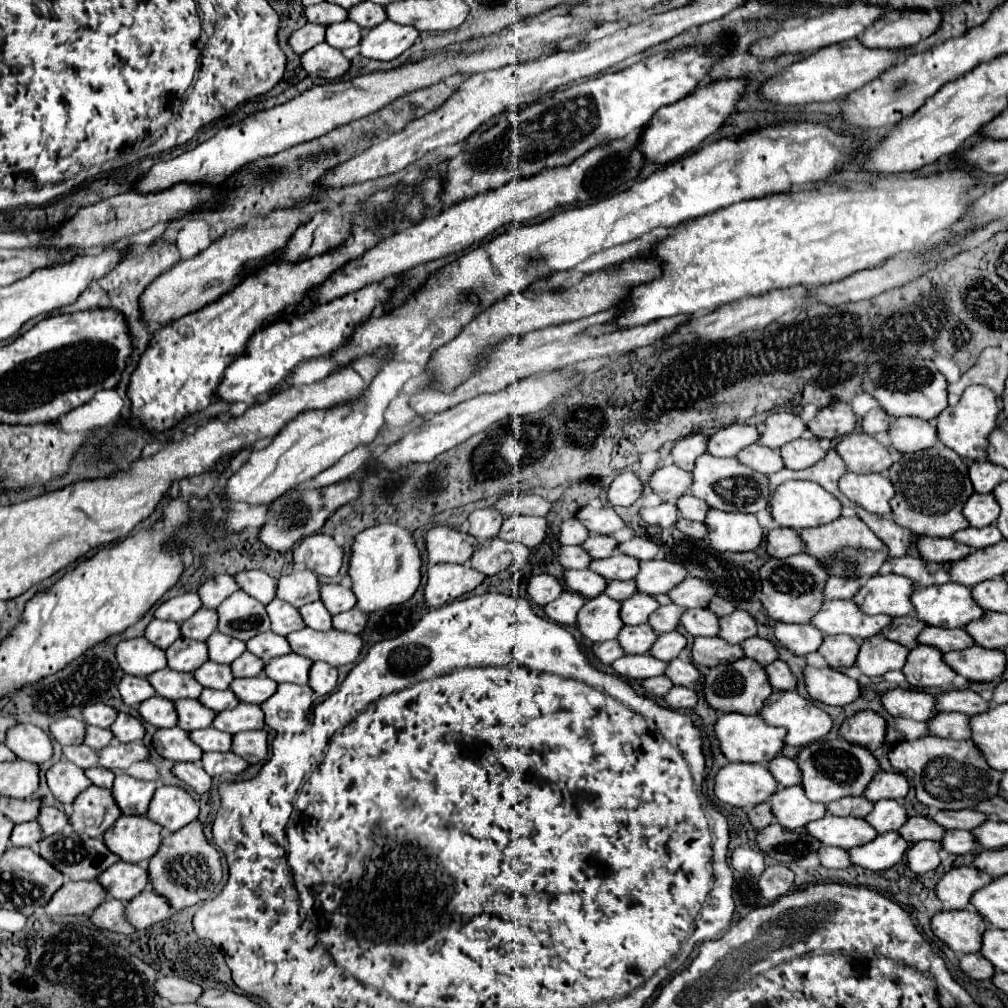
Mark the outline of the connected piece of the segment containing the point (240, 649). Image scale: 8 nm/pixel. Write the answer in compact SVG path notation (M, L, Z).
M216 632L214 636L210 636L206 644L208 644L210 660L220 664L232 664L240 654L246 652L246 642L232 636L222 636L222 632Z

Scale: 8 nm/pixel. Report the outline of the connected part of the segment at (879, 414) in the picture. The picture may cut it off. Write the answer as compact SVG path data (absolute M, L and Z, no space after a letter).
M874 408L874 410L870 410L870 412L862 418L862 430L864 430L866 434L888 432L888 428L890 428L890 420L892 420L892 416L890 416L886 410L882 410L882 408Z

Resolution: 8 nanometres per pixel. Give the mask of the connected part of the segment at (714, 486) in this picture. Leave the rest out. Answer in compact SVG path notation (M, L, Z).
M706 452L696 460L692 476L694 476L694 482L692 482L692 488L690 488L692 496L702 498L710 508L726 510L726 512L756 514L756 512L760 512L768 506L768 500L770 500L768 476L762 474L762 472L752 470L746 464L742 464L736 456L718 458L718 456L710 456Z

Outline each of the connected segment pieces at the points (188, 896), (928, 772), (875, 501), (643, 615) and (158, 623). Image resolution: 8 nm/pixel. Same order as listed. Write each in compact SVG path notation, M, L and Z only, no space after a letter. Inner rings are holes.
M194 820L162 840L160 850L150 860L148 872L152 888L156 892L162 892L174 910L182 910L214 896L214 890L222 880L222 862L218 850L206 840L204 826Z
M924 736L918 740L902 740L890 752L888 758L894 770L902 774L912 772L916 798L938 810L962 810L974 808L978 802L994 798L1000 790L1000 780L1004 772L998 772L986 764L982 752L972 744L972 740L946 740L938 736Z
M846 472L840 480L840 490L856 504L878 516L890 516L890 500L894 498L894 486L888 476L880 472L854 474Z
M638 592L630 600L622 602L622 620L624 620L624 624L632 624L632 626L646 624L650 614L656 612L658 606L660 604L652 596Z
M154 620L150 622L150 626L146 628L146 634L144 634L152 644L160 646L160 648L168 648L172 642L176 642L182 632L180 632L180 624L174 624L170 620Z

